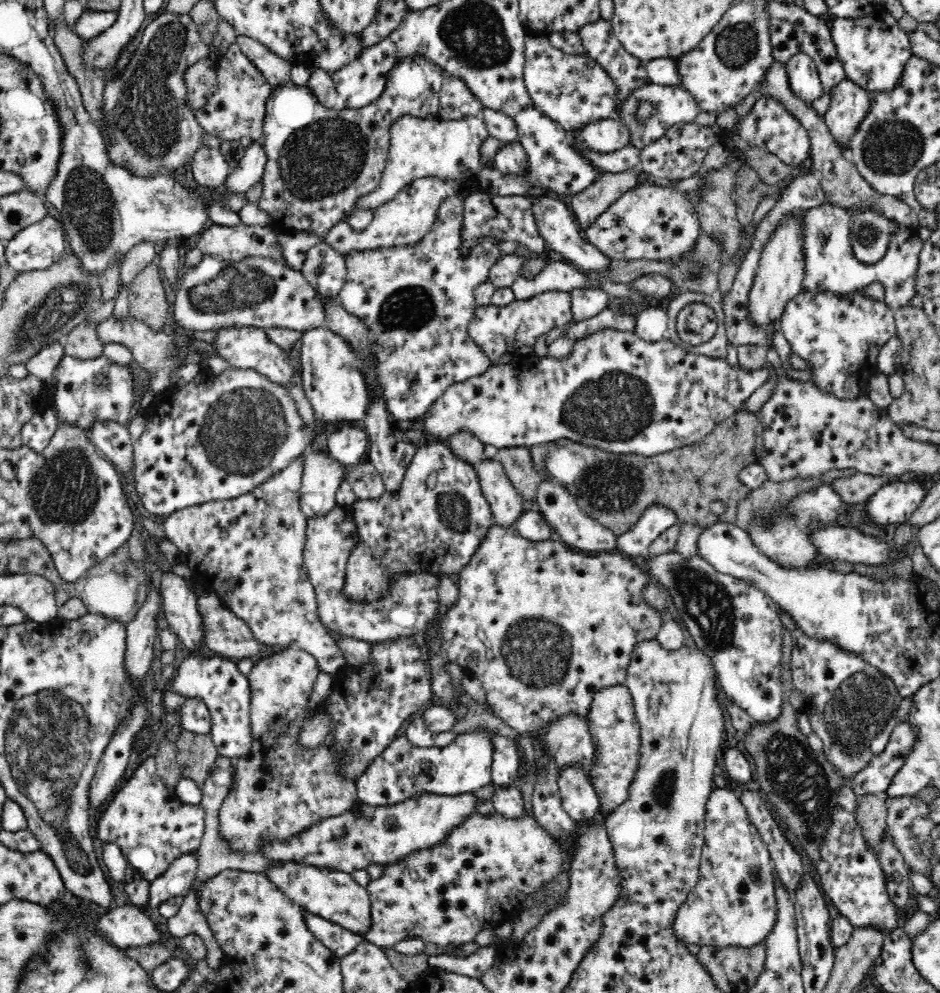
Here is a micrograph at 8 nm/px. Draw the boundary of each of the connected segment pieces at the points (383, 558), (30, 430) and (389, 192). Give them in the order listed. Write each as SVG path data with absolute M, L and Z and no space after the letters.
M431 442L417 447L401 483L395 491L385 491L376 499L357 500L350 506L356 523L357 541L347 558L341 595L347 602L378 602L390 596L394 580L428 574L456 578L470 564L478 546L485 540L493 523L490 503L483 495L473 465L452 454L445 443Z
M51 407L34 415L22 428L23 446L27 446L36 454L44 454L52 438L56 435L59 424L55 411Z
M481 114L460 120L400 116L390 128L389 153L379 185L374 192L358 198L356 207L372 207L375 210L377 206L394 198L405 186L424 177L460 184L467 182L472 176L476 176L484 164L480 146L488 137Z

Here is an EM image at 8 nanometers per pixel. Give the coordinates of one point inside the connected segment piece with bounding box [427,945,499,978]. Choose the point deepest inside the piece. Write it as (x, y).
(474, 965)

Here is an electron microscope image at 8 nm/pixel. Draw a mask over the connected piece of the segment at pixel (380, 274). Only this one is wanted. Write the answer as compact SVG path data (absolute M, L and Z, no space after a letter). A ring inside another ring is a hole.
M450 195L442 199L442 202L438 205L435 212L434 220L431 222L429 231L418 241L412 244L405 244L396 247L382 247L381 249L370 249L365 251L352 252L349 256L345 257L347 270L347 279L344 283L344 287L338 294L338 301L341 306L351 314L358 316L376 336L374 344L372 344L372 357L373 362L377 362L376 366L377 379L382 379L382 383L386 385L386 405L387 410L396 418L397 421L407 423L414 417L426 412L427 408L430 408L431 404L450 386L464 379L469 379L471 376L478 376L490 368L493 364L488 356L481 350L481 348L471 340L468 333L470 322L473 320L477 303L475 302L475 293L478 289L478 285L489 281L490 267L494 266L496 260L501 254L496 243L496 238L484 238L478 246L474 246L470 250L468 256L459 253L460 229L463 221L462 199L458 195Z

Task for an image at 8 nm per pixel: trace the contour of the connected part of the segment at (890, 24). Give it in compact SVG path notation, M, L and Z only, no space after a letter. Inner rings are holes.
M890 12L874 13L862 18L836 17L829 29L836 58L846 71L846 80L872 96L893 92L901 86L904 68L914 56L914 51L910 44L910 32L902 29Z

